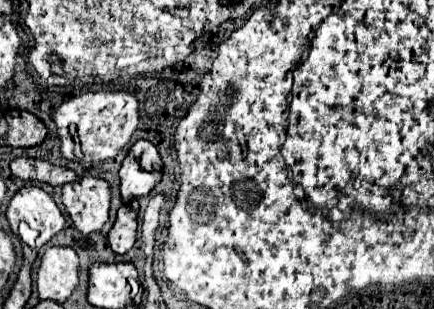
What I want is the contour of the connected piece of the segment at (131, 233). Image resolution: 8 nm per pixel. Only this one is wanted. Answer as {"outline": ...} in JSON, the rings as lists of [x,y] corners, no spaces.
{"outline":[[[123,205],[117,211],[117,221],[109,231],[109,245],[115,253],[127,253],[137,239],[137,211]]]}

